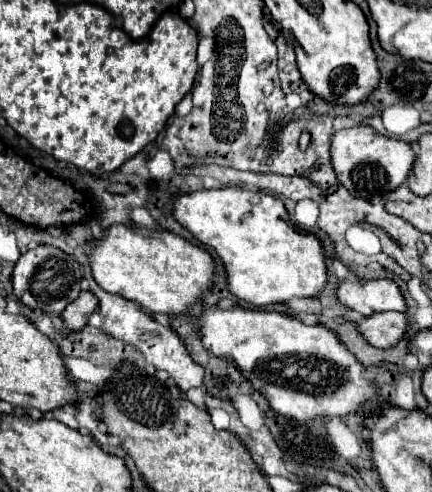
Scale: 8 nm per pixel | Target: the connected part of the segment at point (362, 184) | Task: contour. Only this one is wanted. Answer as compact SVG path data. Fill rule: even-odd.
M356 125L350 129L340 129L330 139L330 157L338 181L360 199L370 201L374 195L386 195L388 191L400 187L412 169L416 159L408 143L392 137L380 135L368 125Z

